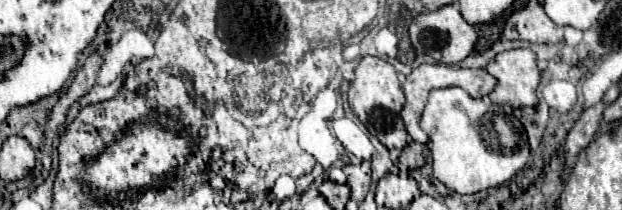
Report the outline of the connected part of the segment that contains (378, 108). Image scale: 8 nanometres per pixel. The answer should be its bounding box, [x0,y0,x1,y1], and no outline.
[348,56,408,150]

